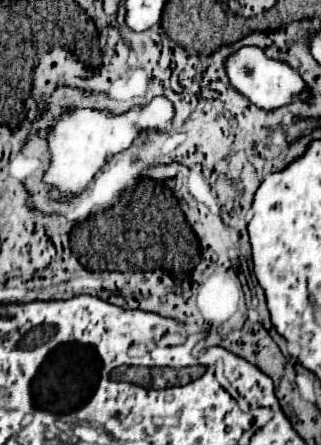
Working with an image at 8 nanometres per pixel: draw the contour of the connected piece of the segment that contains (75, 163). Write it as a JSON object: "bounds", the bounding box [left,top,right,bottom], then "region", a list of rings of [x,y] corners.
{"bounds":[36,95,174,203],"region":[[[164,95],[152,97],[146,105],[134,105],[120,115],[90,107],[72,107],[60,111],[54,117],[54,125],[36,133],[46,141],[50,153],[50,167],[44,173],[44,181],[50,185],[52,197],[62,203],[82,195],[94,175],[106,165],[108,157],[126,151],[142,131],[166,131],[172,117],[174,105]]]}

